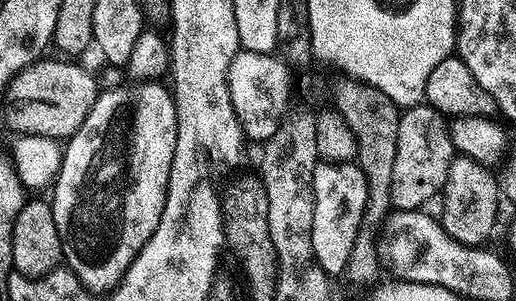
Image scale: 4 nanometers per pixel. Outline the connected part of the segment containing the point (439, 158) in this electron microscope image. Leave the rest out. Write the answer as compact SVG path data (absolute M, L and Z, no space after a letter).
M430 105L406 108L399 117L397 157L393 160L391 186L392 208L397 211L418 211L426 208L426 203L434 195L438 196L446 185L450 163L456 155L448 116Z

